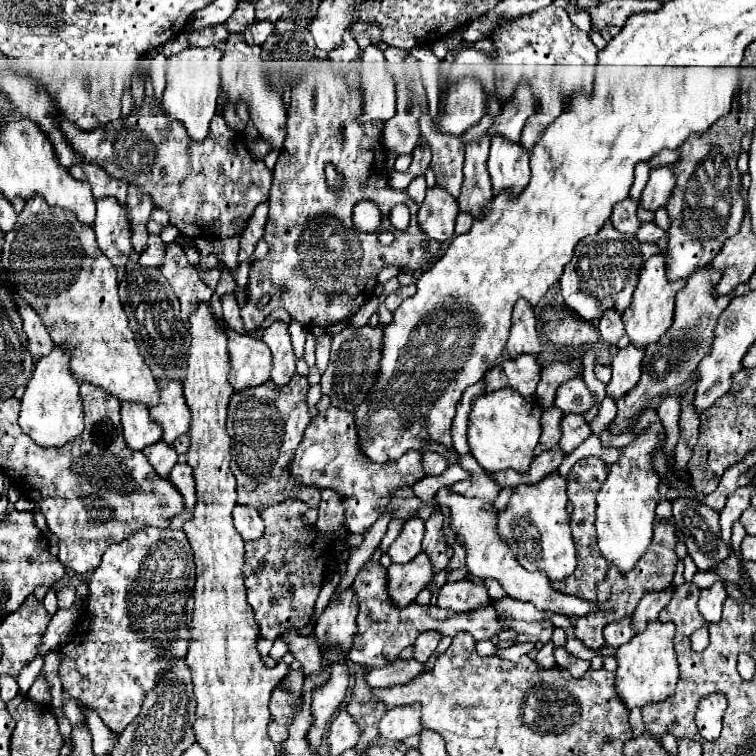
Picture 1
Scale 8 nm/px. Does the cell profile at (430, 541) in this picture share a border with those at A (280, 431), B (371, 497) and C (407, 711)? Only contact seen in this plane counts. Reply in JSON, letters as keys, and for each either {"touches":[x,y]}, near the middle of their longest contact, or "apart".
{"A":"apart","B":"apart","C":"apart"}

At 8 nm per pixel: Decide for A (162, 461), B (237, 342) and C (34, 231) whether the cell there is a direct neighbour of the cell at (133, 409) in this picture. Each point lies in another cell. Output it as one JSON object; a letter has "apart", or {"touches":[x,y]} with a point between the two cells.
{"A":{"touches":[151,444]},"B":"apart","C":{"touches":[135,401]}}

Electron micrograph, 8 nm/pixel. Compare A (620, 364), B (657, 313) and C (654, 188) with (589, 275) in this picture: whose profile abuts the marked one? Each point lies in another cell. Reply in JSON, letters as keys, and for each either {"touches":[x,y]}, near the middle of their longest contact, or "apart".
{"A":"apart","B":{"touches":[635,286]},"C":"apart"}

